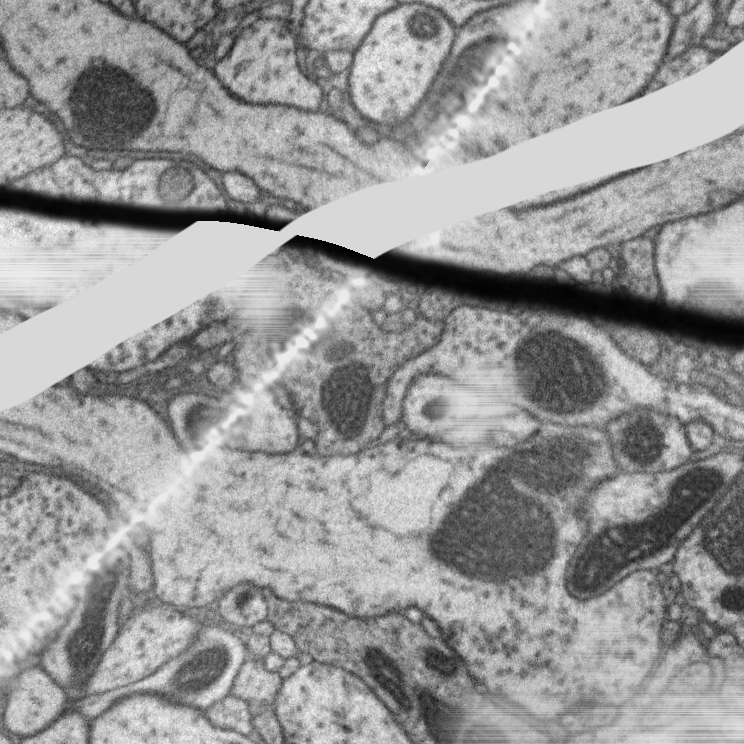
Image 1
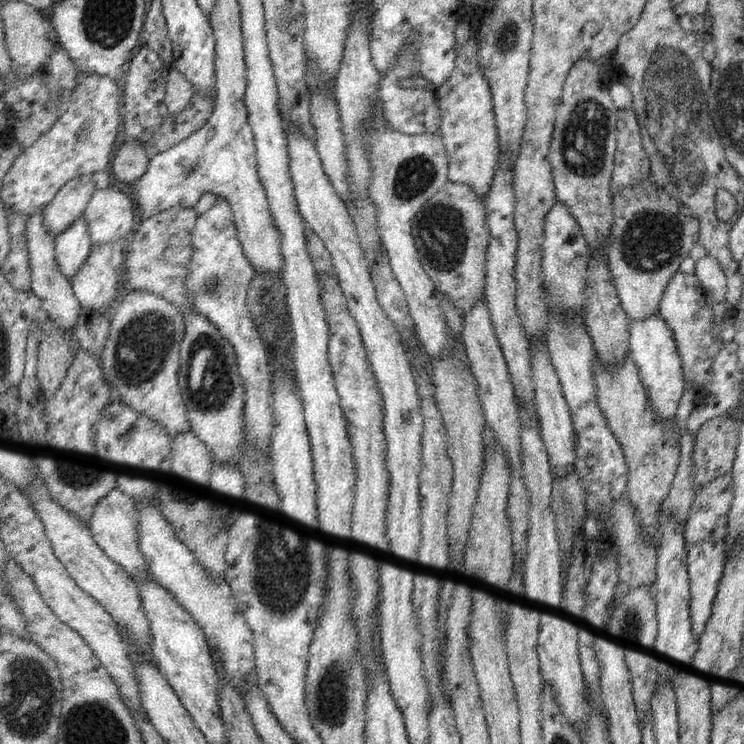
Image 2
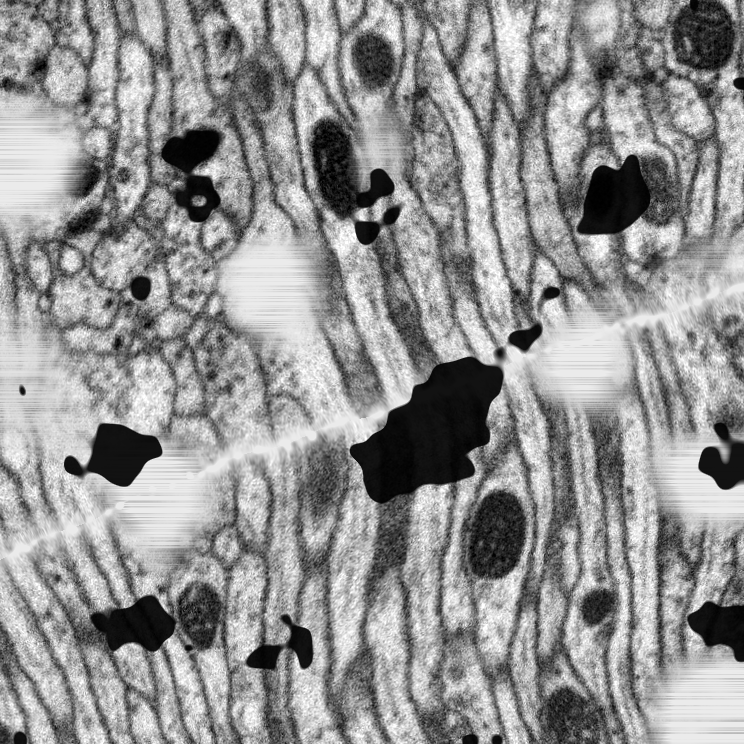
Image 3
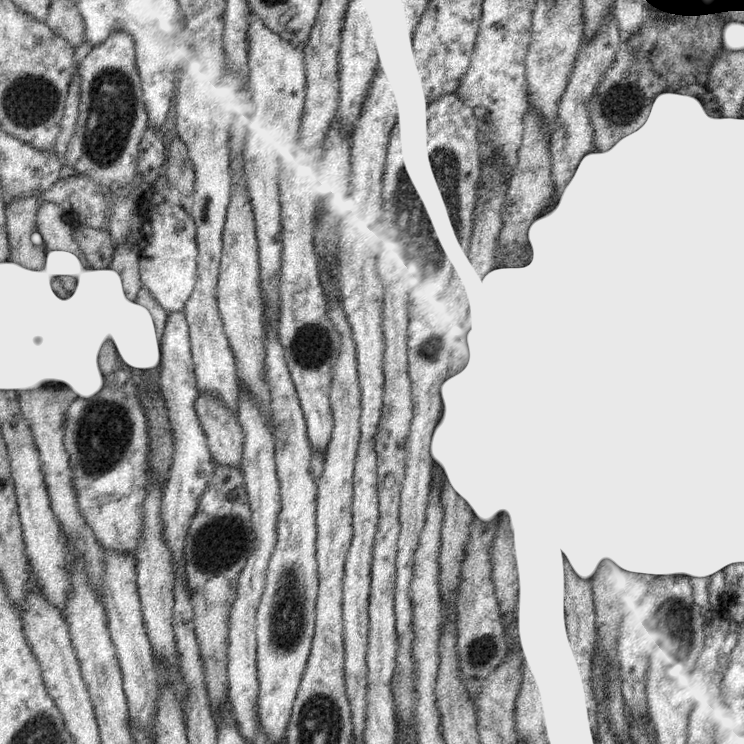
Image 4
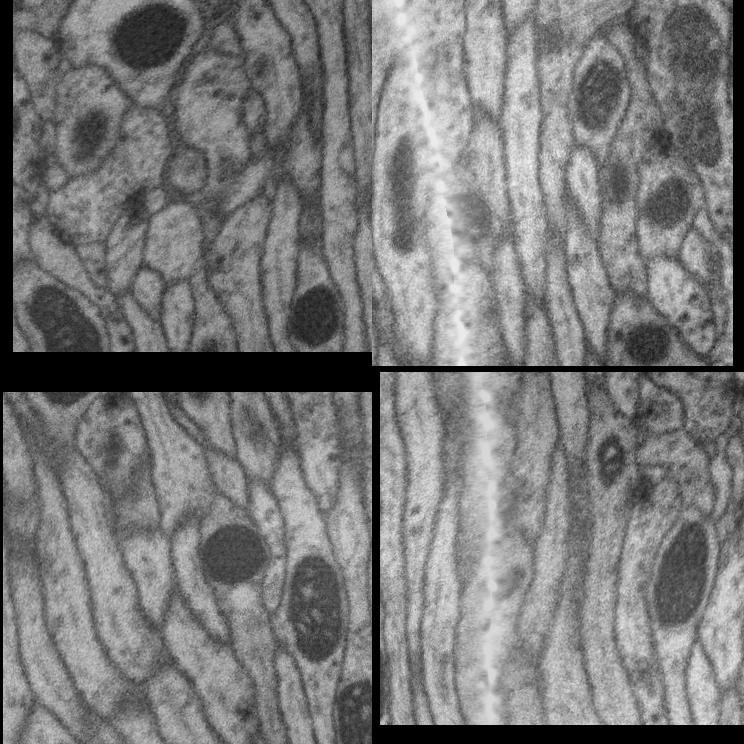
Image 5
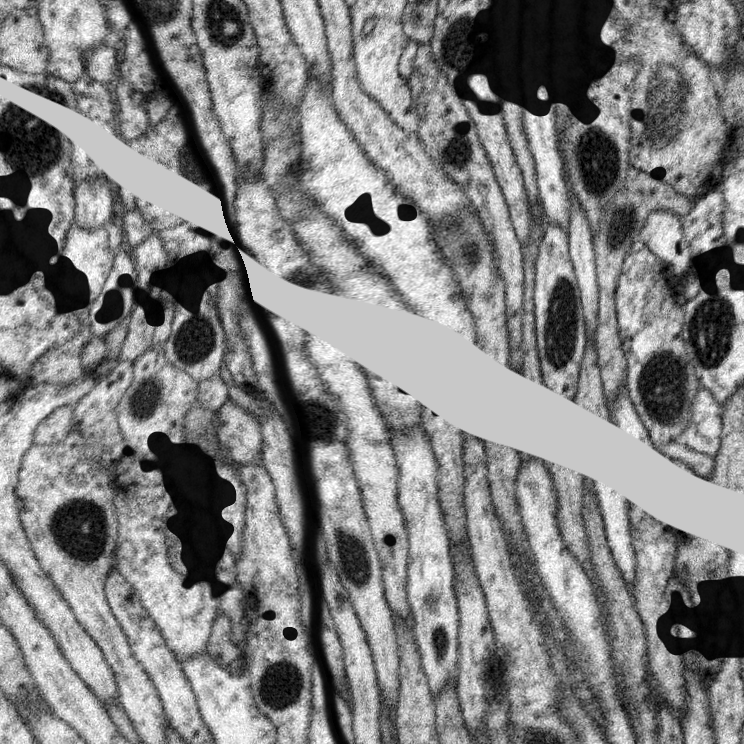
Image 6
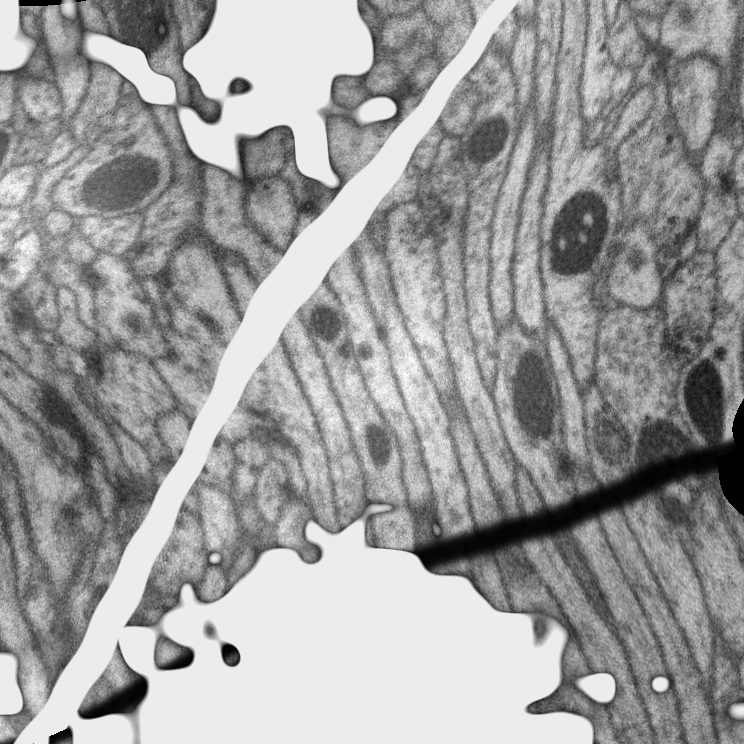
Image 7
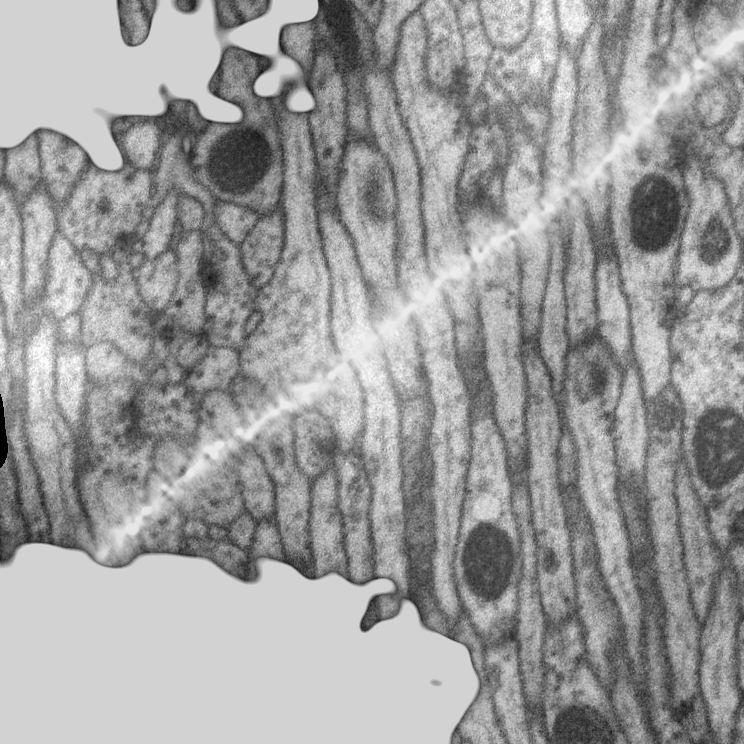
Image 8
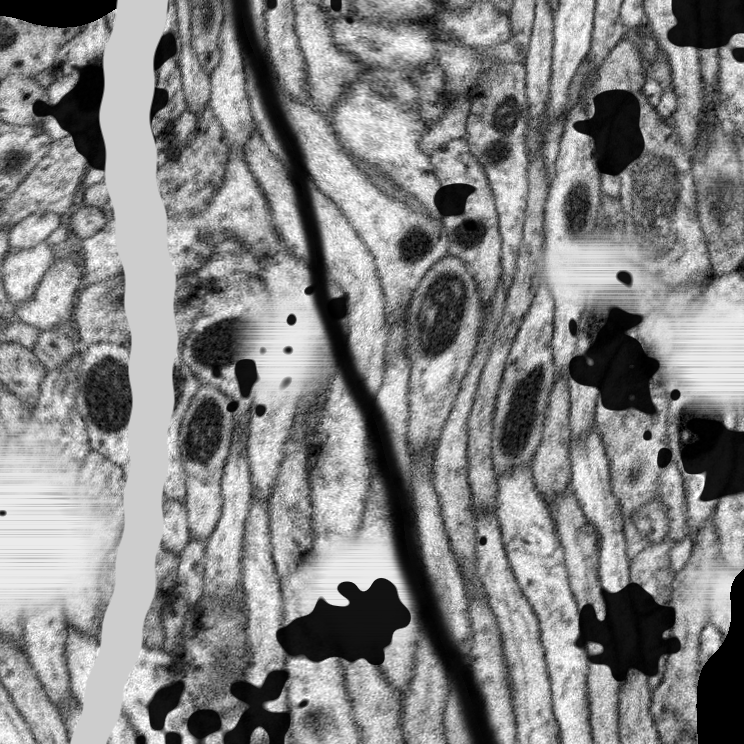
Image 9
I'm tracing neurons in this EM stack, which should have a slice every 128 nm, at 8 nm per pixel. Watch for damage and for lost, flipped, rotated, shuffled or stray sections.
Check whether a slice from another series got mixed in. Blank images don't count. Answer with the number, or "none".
1

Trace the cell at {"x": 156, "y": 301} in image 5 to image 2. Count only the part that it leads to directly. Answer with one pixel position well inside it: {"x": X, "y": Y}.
{"x": 73, "y": 247}

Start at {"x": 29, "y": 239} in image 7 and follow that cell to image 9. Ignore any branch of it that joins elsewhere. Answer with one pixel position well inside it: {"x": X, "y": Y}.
{"x": 53, "y": 304}

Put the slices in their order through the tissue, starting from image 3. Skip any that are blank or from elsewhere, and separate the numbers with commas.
3, 8, 7, 6, 9, 2, 5, 4

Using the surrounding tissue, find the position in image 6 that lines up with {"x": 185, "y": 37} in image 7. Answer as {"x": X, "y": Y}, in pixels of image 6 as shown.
{"x": 199, "y": 16}

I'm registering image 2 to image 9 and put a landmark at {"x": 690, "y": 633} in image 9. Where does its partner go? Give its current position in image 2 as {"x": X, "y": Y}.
{"x": 739, "y": 581}

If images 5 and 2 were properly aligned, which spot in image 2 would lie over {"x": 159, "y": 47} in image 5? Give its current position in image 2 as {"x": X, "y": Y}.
{"x": 115, "y": 25}

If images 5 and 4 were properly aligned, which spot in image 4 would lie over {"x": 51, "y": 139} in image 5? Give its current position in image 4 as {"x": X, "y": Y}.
{"x": 79, "y": 120}

